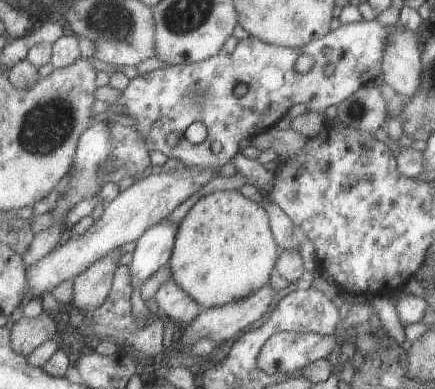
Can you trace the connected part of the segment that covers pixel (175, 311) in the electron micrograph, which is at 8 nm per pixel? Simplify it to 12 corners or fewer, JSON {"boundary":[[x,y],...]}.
{"boundary":[[170,274],[156,296],[179,326],[204,310]]}

